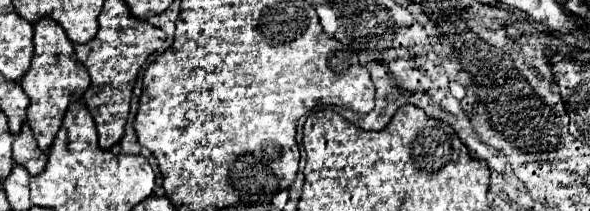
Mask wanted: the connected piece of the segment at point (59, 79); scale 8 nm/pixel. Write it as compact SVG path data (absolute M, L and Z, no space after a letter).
M42 18L34 26L34 58L30 70L20 80L26 96L30 98L28 108L28 126L34 132L34 138L42 152L48 152L56 132L60 130L62 118L70 106L70 102L78 102L86 88L90 86L90 76L86 74L86 68L76 62L74 58L74 46L68 40L62 26L58 26L50 18Z

